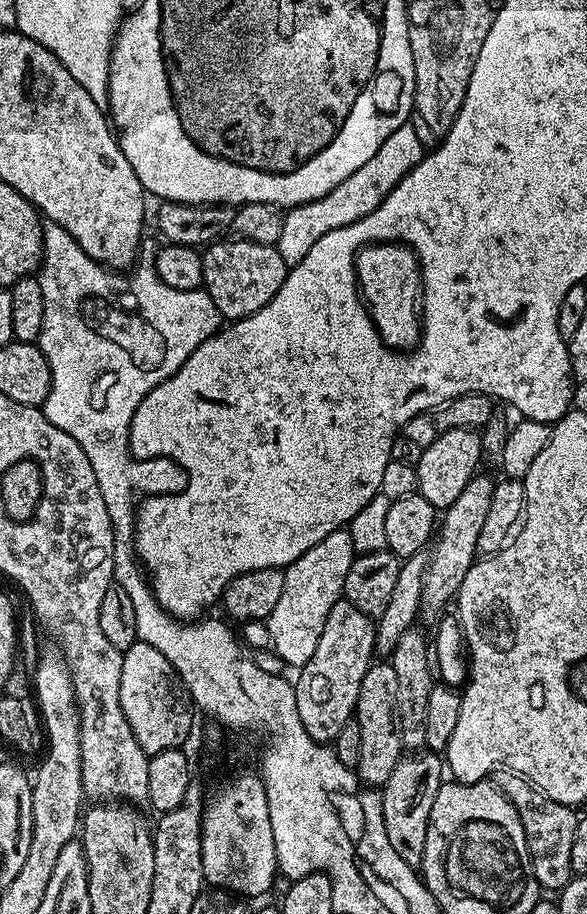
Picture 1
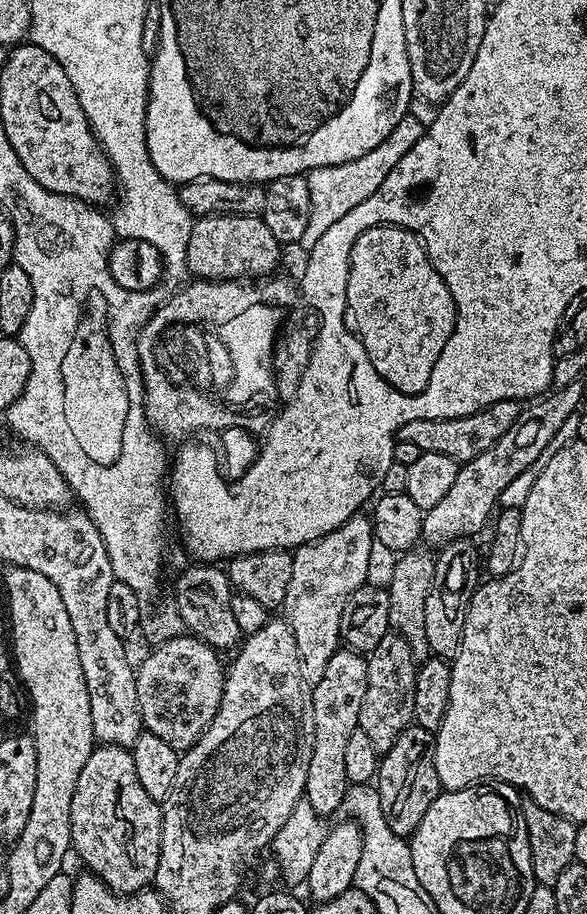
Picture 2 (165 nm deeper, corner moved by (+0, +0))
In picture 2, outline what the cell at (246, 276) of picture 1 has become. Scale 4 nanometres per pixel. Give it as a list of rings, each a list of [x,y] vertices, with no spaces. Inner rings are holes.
[[[214,214],[193,219],[186,262],[189,273],[201,280],[248,282],[253,278],[271,277],[279,269],[276,267],[280,264],[280,251],[280,240],[270,234],[270,226],[261,217]]]

